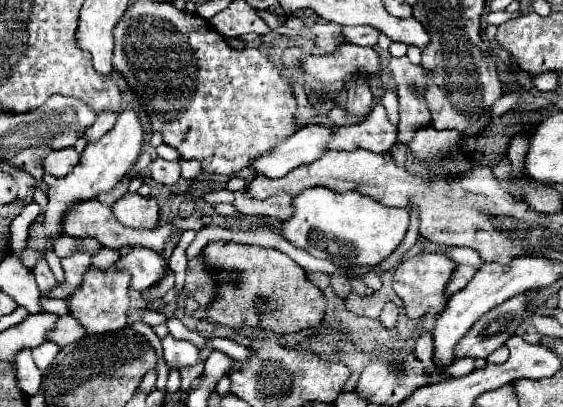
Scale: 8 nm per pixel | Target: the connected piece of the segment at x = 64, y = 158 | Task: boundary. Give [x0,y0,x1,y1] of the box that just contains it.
[44,148,80,178]

